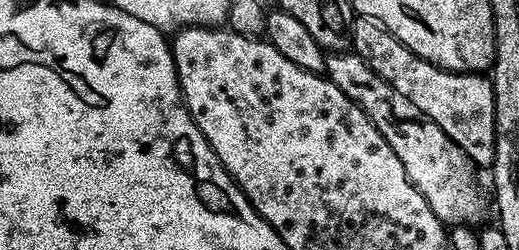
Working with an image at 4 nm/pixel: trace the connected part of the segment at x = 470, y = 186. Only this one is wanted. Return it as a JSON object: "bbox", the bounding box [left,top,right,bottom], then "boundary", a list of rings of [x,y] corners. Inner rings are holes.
{"bbox":[324,51,485,225],"boundary":[[[335,51],[326,54],[324,74],[335,85],[339,85],[339,89],[343,89],[343,93],[347,93],[347,97],[351,97],[351,101],[355,101],[355,105],[359,105],[359,109],[363,109],[363,113],[367,113],[367,117],[375,125],[375,129],[379,129],[379,133],[383,133],[383,141],[387,141],[387,145],[391,145],[391,149],[395,149],[395,157],[399,157],[399,161],[403,161],[403,169],[411,181],[411,185],[415,185],[415,189],[419,189],[419,193],[423,193],[423,197],[427,197],[427,205],[431,205],[435,217],[439,217],[446,225],[477,225],[481,214],[485,211],[485,199],[481,196],[480,189],[477,188],[476,173],[478,174],[478,172],[470,159],[465,156],[465,152],[457,144],[451,142],[447,133],[443,133],[443,129],[439,129],[439,125],[432,123],[427,116],[415,113],[409,106],[407,97],[403,97],[403,93],[399,93],[391,84],[383,81],[383,77],[379,77],[375,73],[375,69],[371,69],[371,65],[363,62],[356,53]]]}

